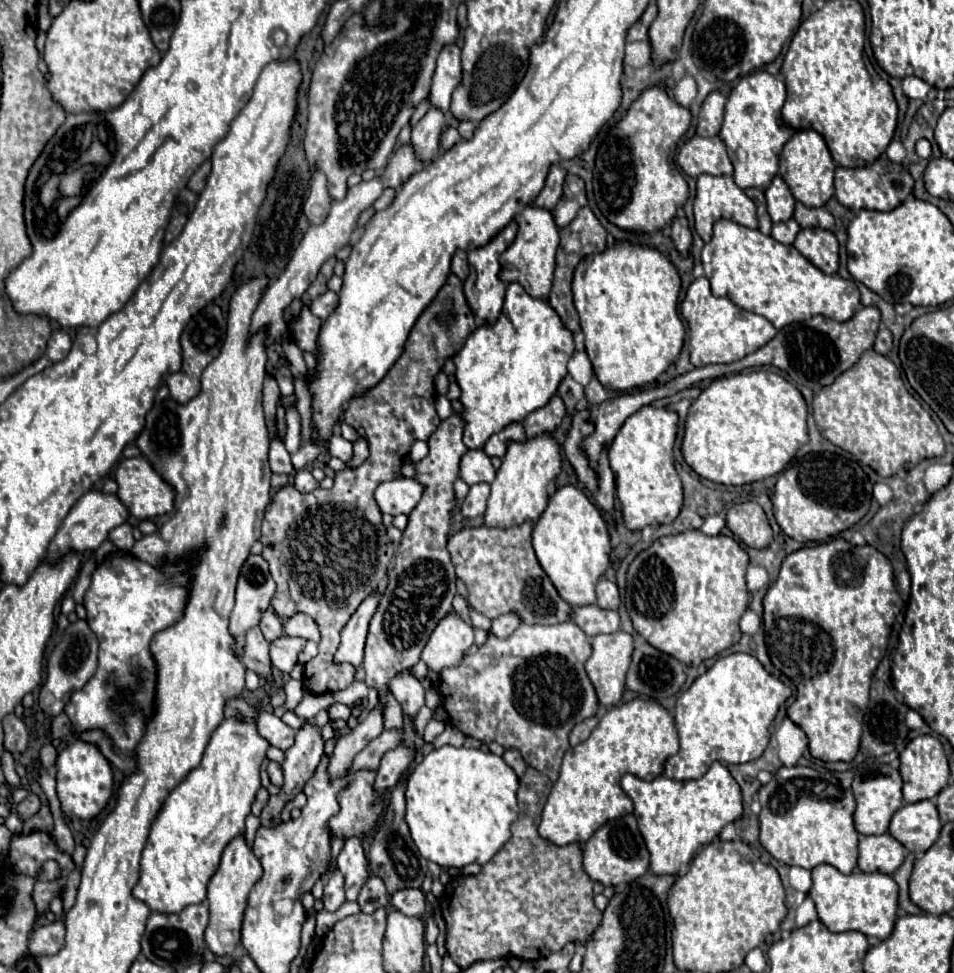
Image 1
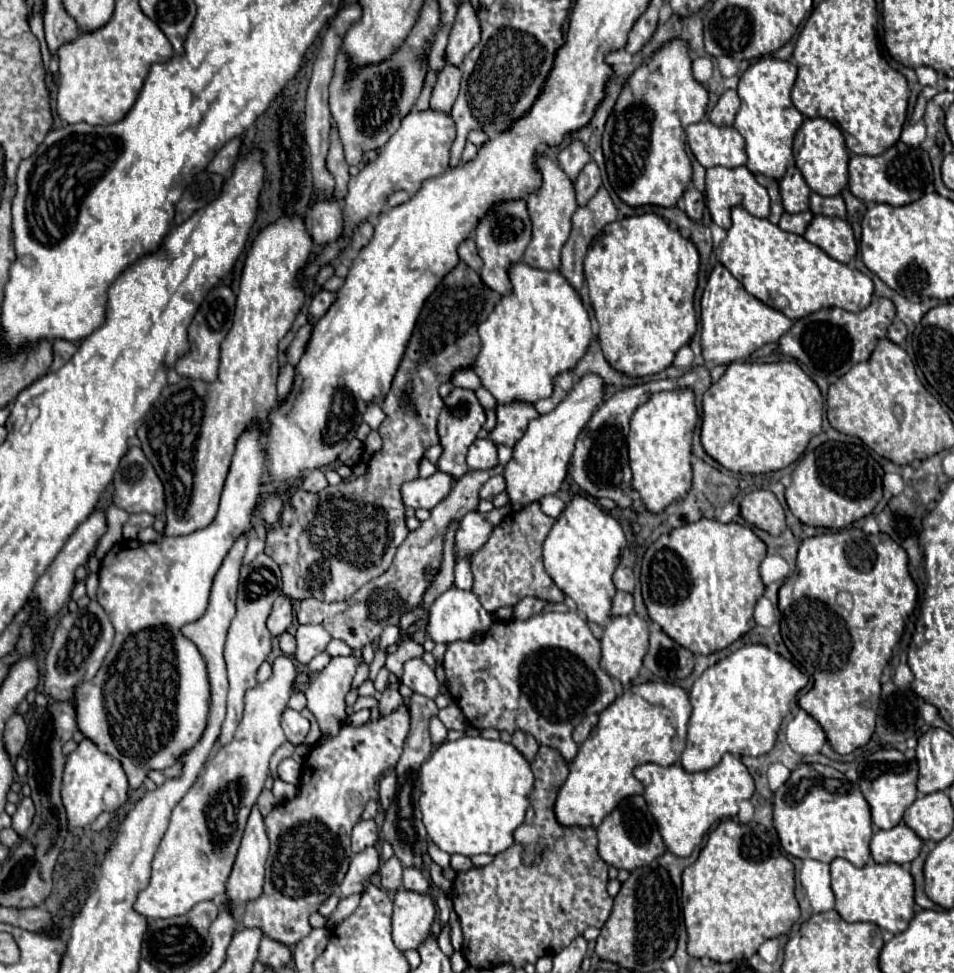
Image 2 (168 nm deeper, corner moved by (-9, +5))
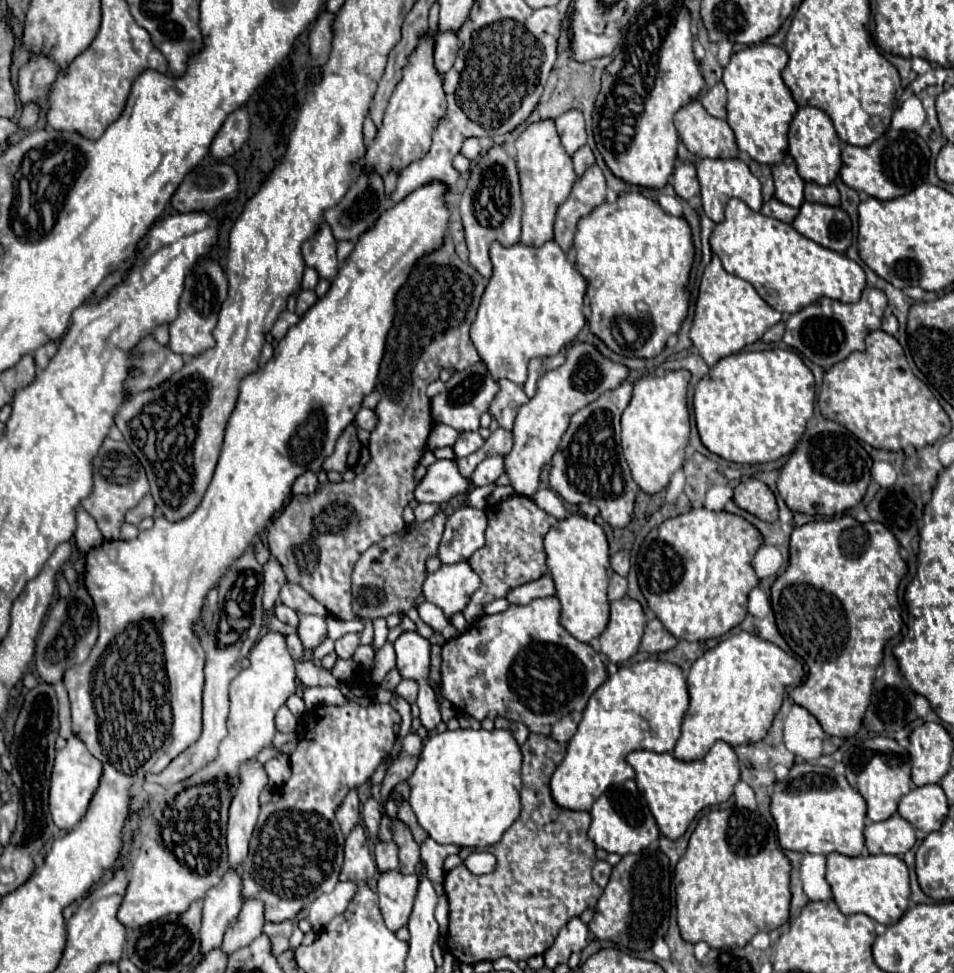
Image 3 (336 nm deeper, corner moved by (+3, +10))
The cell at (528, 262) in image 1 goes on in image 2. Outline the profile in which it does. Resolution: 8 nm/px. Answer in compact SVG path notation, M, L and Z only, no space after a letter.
M537 153L535 167L541 173L541 185L537 187L537 191L527 195L529 215L531 215L531 223L533 223L533 237L531 237L529 247L525 249L523 261L529 263L531 267L551 271L561 265L561 249L571 231L571 217L577 209L575 187L573 187L573 181L561 169L561 165L555 159L551 159L547 153Z

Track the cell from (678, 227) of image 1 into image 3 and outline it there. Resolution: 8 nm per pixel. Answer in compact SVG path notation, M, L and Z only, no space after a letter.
M679 164L673 172L671 186L675 188L677 196L683 200L691 200L693 196L699 196L699 182L695 174L695 164Z

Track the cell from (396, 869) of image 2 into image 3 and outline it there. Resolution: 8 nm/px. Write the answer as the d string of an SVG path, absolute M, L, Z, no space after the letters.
M377 842L375 844L375 862L377 862L377 870L379 872L391 872L399 868L399 860L397 860L397 844L393 842Z

